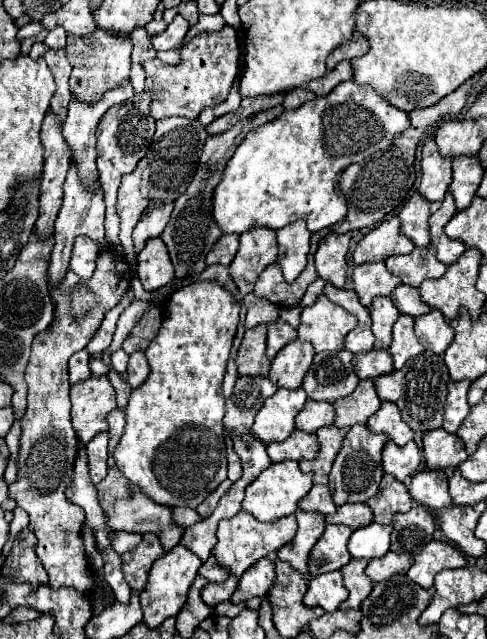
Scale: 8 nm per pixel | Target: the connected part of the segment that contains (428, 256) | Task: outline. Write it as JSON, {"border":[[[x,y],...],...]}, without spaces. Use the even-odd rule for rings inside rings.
{"border":[[[434,246],[414,248],[410,254],[396,254],[386,258],[386,266],[404,284],[420,286],[426,278],[440,278],[446,272],[446,264],[436,258]]]}

